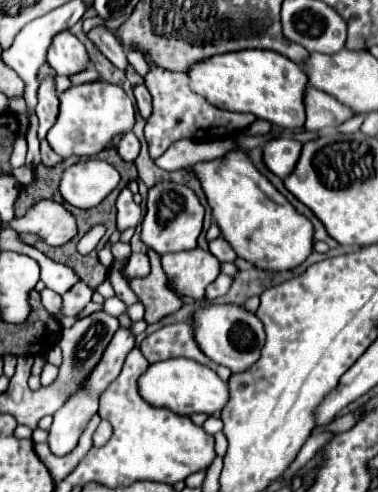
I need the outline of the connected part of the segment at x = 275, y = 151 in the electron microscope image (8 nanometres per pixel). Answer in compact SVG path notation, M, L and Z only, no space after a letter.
M285 137L271 139L263 147L263 163L271 173L283 179L295 169L301 147L303 145L295 139L285 139Z

